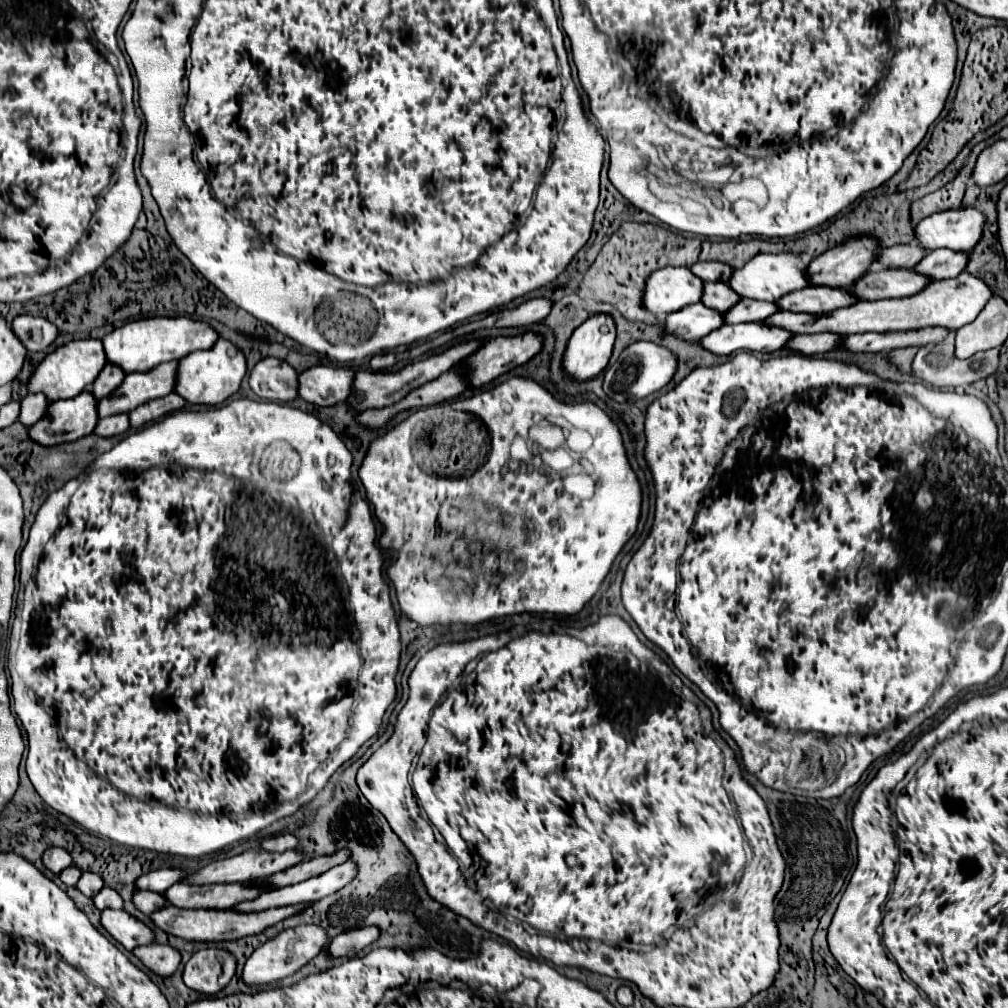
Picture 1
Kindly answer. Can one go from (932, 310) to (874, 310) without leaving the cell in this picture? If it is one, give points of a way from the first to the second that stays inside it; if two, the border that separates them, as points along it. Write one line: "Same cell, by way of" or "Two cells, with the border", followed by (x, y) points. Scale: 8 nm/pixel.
Same cell, by way of (904, 307)

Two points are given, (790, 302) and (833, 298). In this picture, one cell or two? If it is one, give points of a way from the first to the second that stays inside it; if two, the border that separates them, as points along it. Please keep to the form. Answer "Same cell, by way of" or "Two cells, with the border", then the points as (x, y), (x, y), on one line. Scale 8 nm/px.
Same cell, by way of (824, 297)

